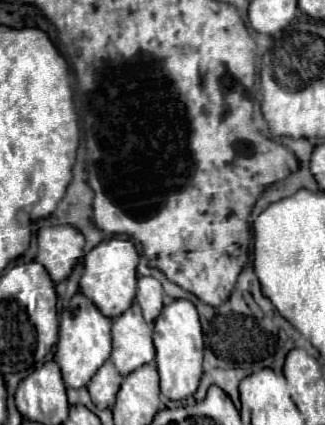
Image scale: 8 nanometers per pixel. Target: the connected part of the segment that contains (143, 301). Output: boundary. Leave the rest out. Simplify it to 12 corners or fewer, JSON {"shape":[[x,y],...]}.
{"shape":[[138,277],[136,301],[154,323],[164,291],[154,277]]}

